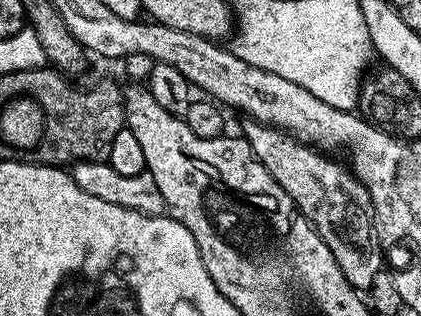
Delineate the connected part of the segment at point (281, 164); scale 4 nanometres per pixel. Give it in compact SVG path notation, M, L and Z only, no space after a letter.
M247 121L244 137L252 152L268 168L268 172L288 192L294 206L305 214L316 233L328 244L340 272L359 292L369 291L376 272L384 269L384 251L376 233L374 209L370 207L370 197L359 178L345 165L333 162L329 153L323 152L294 138L276 126L266 126L262 122Z

